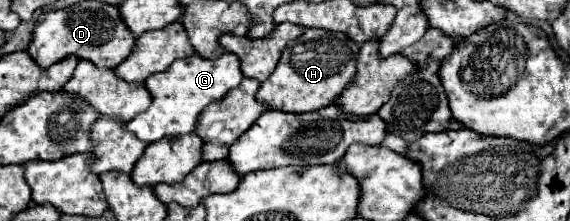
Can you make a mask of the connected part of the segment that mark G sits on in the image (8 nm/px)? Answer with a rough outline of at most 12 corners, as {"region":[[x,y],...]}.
{"region":[[234,53],[190,55],[144,85],[150,107],[124,125],[144,143],[192,133],[242,81]]}

